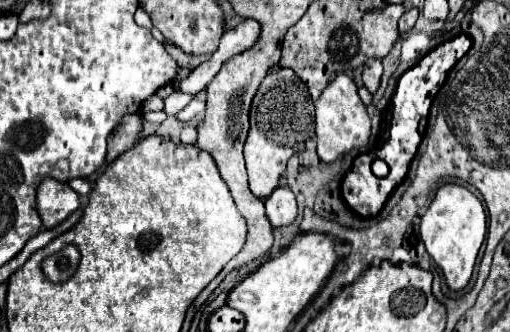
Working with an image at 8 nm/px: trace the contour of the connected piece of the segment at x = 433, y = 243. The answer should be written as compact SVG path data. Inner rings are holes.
M443 184L437 190L429 210L423 214L419 228L421 242L425 244L425 250L435 260L435 264L441 268L445 284L453 292L463 290L471 280L477 254L487 232L487 216L481 200L461 184Z

